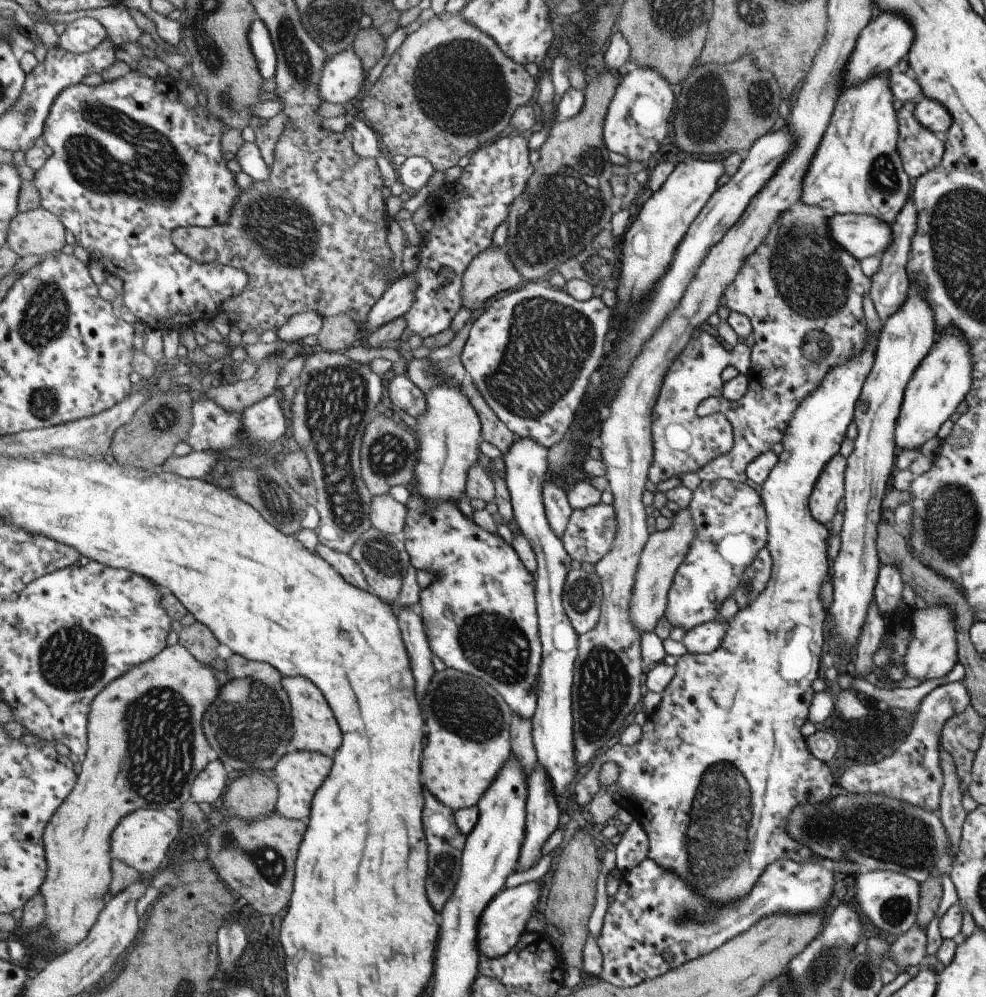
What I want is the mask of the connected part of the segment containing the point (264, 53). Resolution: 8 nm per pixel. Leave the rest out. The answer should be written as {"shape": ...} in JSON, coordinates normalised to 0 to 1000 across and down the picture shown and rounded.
{"shape":[[[260,18],[255,26],[254,36],[255,50],[259,59],[263,62],[263,70],[267,78],[279,78],[282,73],[282,52],[279,51],[278,39],[275,37],[274,28],[263,18]]]}

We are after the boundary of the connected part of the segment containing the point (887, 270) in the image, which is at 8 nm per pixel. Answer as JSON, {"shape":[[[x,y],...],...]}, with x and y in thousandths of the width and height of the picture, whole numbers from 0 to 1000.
{"shape":[[[920,201],[910,217],[908,217],[908,223],[905,224],[904,245],[902,249],[891,256],[892,267],[890,273],[882,280],[882,299],[885,302],[885,308],[891,318],[891,322],[895,325],[904,315],[908,315],[912,311],[914,305],[918,303],[918,299],[921,296],[921,283],[918,277],[918,263],[922,256],[922,243],[924,243],[924,237],[928,233],[928,217],[930,217],[930,211],[926,207],[926,201]]]}

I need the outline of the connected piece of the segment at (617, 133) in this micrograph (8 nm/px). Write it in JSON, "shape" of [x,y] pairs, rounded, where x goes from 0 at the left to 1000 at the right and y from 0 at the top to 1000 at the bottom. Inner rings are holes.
{"shape":[[[639,66],[632,70],[631,84],[619,102],[613,125],[612,138],[616,150],[629,154],[638,161],[656,160],[668,150],[670,140],[676,136],[676,124],[685,101],[686,88],[678,86],[675,78],[660,67]]]}

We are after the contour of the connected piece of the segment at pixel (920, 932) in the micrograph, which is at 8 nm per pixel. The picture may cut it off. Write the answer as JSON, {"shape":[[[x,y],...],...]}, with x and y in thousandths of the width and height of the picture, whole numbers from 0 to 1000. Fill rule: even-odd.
{"shape":[[[926,927],[922,933],[908,941],[908,944],[900,952],[910,975],[920,970],[935,968],[938,962],[939,931]]]}

